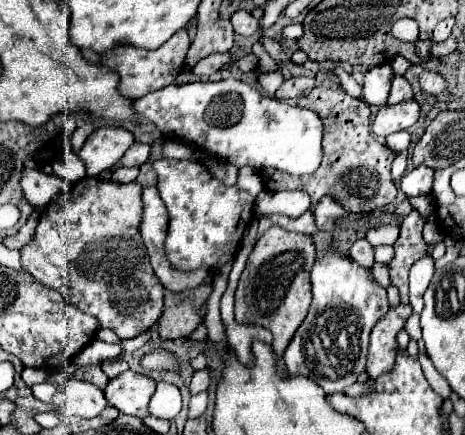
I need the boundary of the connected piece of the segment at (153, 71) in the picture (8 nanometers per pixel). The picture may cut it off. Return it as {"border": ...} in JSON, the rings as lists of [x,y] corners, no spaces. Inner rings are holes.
{"border":[[[178,30],[168,42],[164,42],[164,46],[156,48],[156,50],[140,50],[140,48],[132,48],[132,46],[118,46],[114,50],[104,52],[102,64],[110,66],[112,70],[116,70],[120,74],[120,92],[128,98],[142,98],[148,92],[156,92],[162,86],[168,86],[170,82],[174,82],[174,78],[180,74],[186,52],[190,48],[190,40],[186,30]]]}

